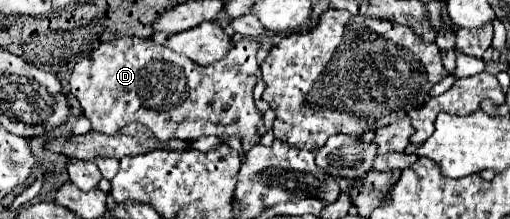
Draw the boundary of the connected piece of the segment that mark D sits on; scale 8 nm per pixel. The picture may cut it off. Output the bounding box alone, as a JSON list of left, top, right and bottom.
[71,37,263,143]

